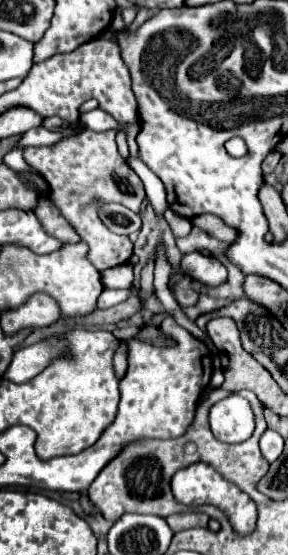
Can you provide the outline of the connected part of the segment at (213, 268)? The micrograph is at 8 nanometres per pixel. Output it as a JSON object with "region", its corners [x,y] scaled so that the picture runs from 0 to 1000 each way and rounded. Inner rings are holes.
{"region":[[[694,454],[639,458],[611,497],[632,497],[632,494],[660,497],[667,505],[681,505],[688,512],[708,512],[708,515],[764,515],[792,501],[785,479],[764,468],[701,461]]]}

